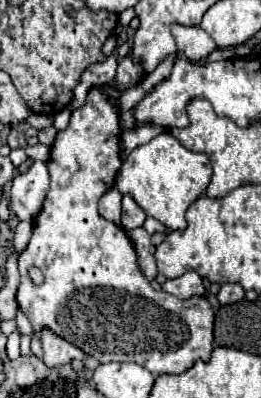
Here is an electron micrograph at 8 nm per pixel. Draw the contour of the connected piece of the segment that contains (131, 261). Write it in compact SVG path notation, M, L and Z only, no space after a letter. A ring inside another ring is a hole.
M90 89L86 105L76 109L70 117L68 129L56 135L48 159L50 189L44 207L34 221L32 239L18 259L20 287L16 301L32 321L34 335L40 335L42 327L50 327L56 335L62 335L100 363L134 361L146 367L152 375L184 373L198 359L204 363L210 361L214 349L214 309L206 297L180 301L166 291L152 289L150 281L140 271L138 255L128 233L120 225L100 217L96 209L98 199L110 189L108 183L114 183L118 167L122 167L118 121L118 101L108 99L98 89ZM30 267L38 267L44 273L42 285L32 283L28 275Z

